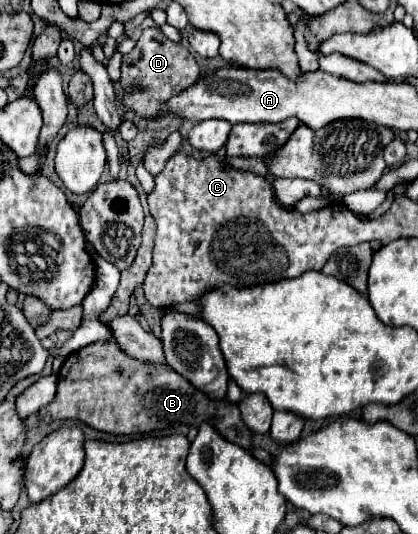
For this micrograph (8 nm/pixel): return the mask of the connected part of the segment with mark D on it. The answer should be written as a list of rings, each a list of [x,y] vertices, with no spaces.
[[[146,28],[138,38],[136,48],[128,56],[124,56],[122,78],[120,78],[122,88],[126,88],[128,84],[132,86],[138,84],[140,88],[144,88],[144,94],[124,96],[124,104],[126,108],[134,110],[140,116],[154,118],[158,116],[158,102],[192,86],[198,80],[198,74],[200,74],[200,66],[192,52],[188,52],[182,44],[174,44],[172,40],[168,40],[160,28]]]

